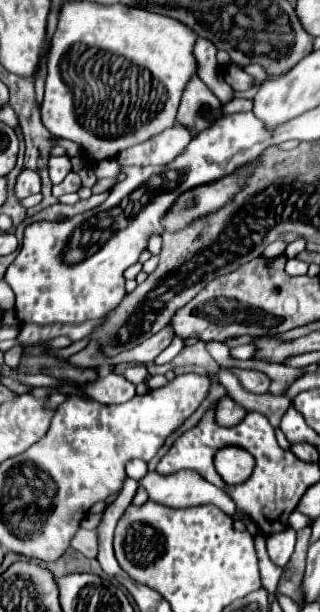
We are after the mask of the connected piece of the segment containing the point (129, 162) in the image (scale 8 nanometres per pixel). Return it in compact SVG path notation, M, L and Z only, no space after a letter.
M176 124L174 128L156 134L152 140L124 150L120 156L116 156L116 160L122 166L166 166L186 150L190 140L192 134Z

